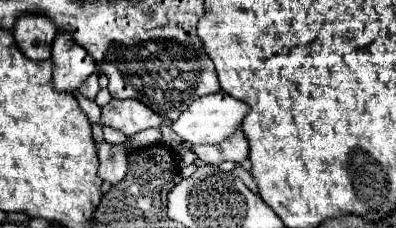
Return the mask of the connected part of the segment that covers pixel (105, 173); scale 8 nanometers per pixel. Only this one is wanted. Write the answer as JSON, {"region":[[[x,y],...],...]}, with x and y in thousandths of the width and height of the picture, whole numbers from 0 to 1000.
{"region":[[[250,636],[250,776],[275,803],[295,811],[311,794],[321,759],[321,671],[311,671],[306,636]]]}

